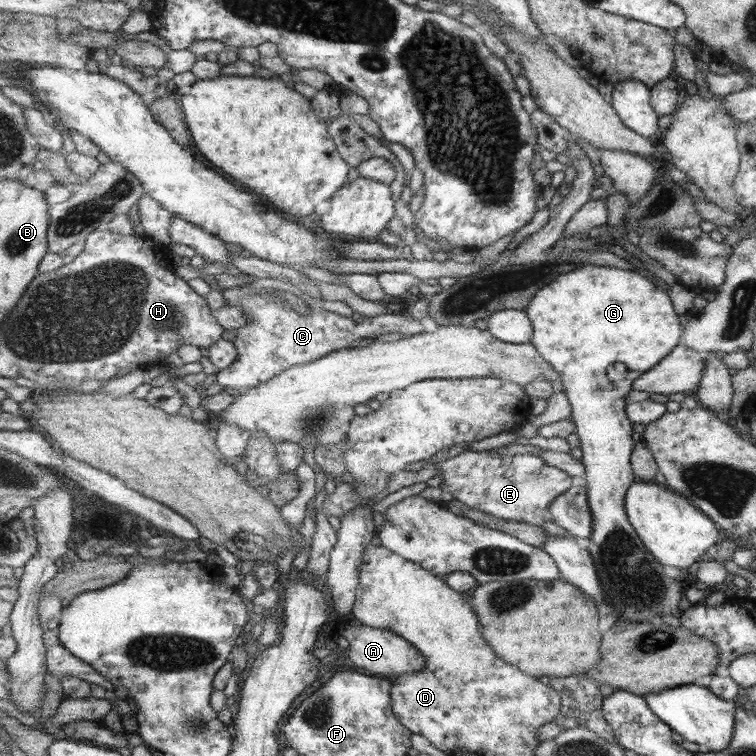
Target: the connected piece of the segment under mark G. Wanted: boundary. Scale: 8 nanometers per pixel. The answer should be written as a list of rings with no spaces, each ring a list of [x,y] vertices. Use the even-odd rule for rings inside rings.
[[[585,265],[555,277],[547,286],[539,289],[525,311],[534,326],[532,343],[560,375],[564,392],[572,405],[571,420],[576,425],[576,434],[580,439],[579,447],[586,466],[588,496],[593,511],[594,530],[587,547],[598,566],[603,589],[605,593],[611,594],[611,602],[615,602],[615,606],[619,606],[623,616],[629,620],[670,619],[685,596],[683,584],[687,584],[687,581],[679,582],[667,576],[664,564],[645,546],[627,514],[626,493],[638,480],[631,462],[636,440],[634,423],[627,415],[628,395],[634,390],[637,378],[655,369],[682,342],[684,326],[671,301],[671,295],[637,271],[623,267]],[[617,362],[627,364],[627,374],[615,384],[607,375],[607,368]]]

